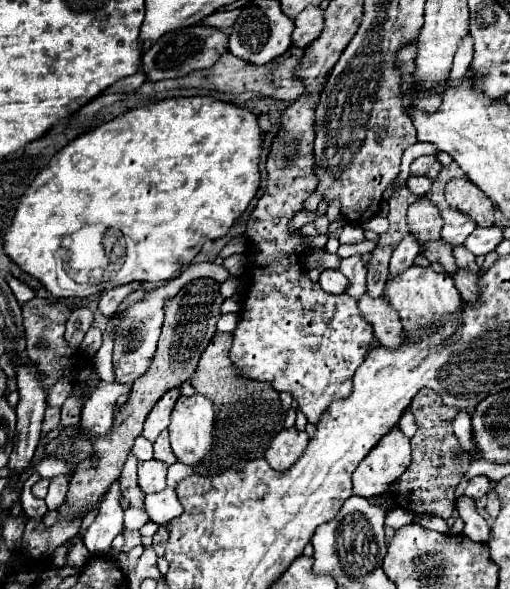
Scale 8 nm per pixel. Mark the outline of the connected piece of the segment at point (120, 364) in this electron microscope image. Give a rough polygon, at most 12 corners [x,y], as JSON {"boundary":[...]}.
{"boundary":[[191,263],[153,289],[119,323],[113,369],[119,383],[143,375],[157,349],[163,303],[197,277],[219,283],[229,271]]}

